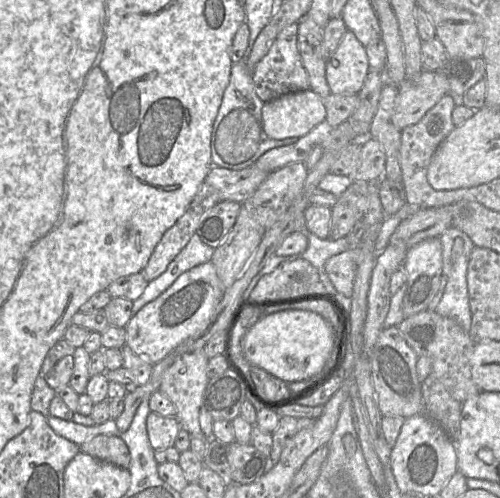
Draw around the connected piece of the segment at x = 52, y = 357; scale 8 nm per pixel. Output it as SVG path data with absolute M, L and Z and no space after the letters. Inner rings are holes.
M60 339L50 348L42 362L40 377L55 391L69 384L74 369L75 349Z

